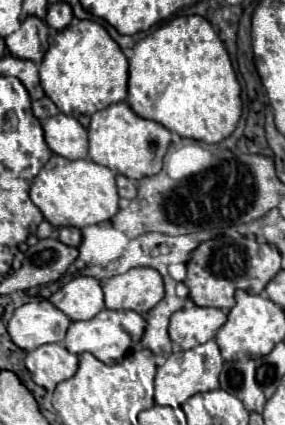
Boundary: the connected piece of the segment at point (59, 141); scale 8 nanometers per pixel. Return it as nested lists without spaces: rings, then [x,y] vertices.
[[[56,114],[42,124],[48,148],[68,160],[88,158],[88,134],[82,124],[66,114]]]

